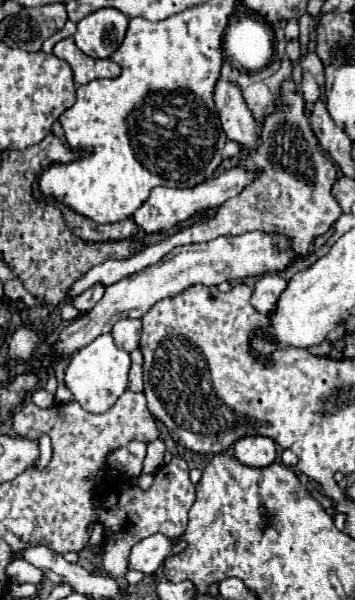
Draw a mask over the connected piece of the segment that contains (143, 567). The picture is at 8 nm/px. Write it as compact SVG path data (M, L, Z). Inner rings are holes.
M151 535L143 541L139 541L129 555L129 569L141 571L141 573L153 573L167 555L181 551L181 547L185 547L185 543L181 541L181 537L169 539L165 535Z

